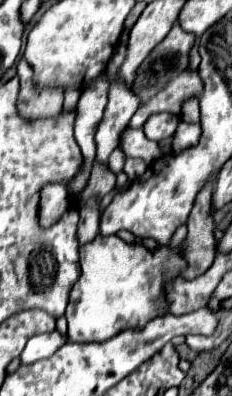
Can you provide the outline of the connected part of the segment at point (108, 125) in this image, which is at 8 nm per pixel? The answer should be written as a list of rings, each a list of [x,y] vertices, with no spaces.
[[[130,30],[126,31],[127,41],[120,38],[120,43],[107,66],[107,75],[109,83],[111,83],[111,89],[108,92],[108,103],[107,107],[105,107],[103,121],[99,123],[99,129],[95,133],[95,143],[97,143],[95,161],[103,163],[103,165],[109,163],[109,155],[117,147],[119,133],[123,131],[123,127],[127,127],[127,123],[131,121],[131,115],[141,105],[141,99],[133,91],[129,91],[117,77],[119,67],[125,60],[127,52]]]

